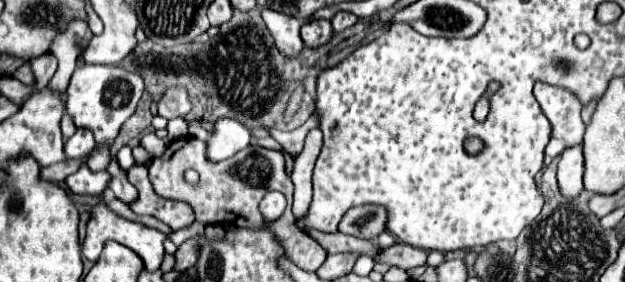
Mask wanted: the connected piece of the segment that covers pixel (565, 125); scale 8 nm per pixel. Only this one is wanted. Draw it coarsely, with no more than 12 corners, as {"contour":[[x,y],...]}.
{"contour":[[535,83],[552,124],[546,156],[580,144],[582,102],[566,88]]}

